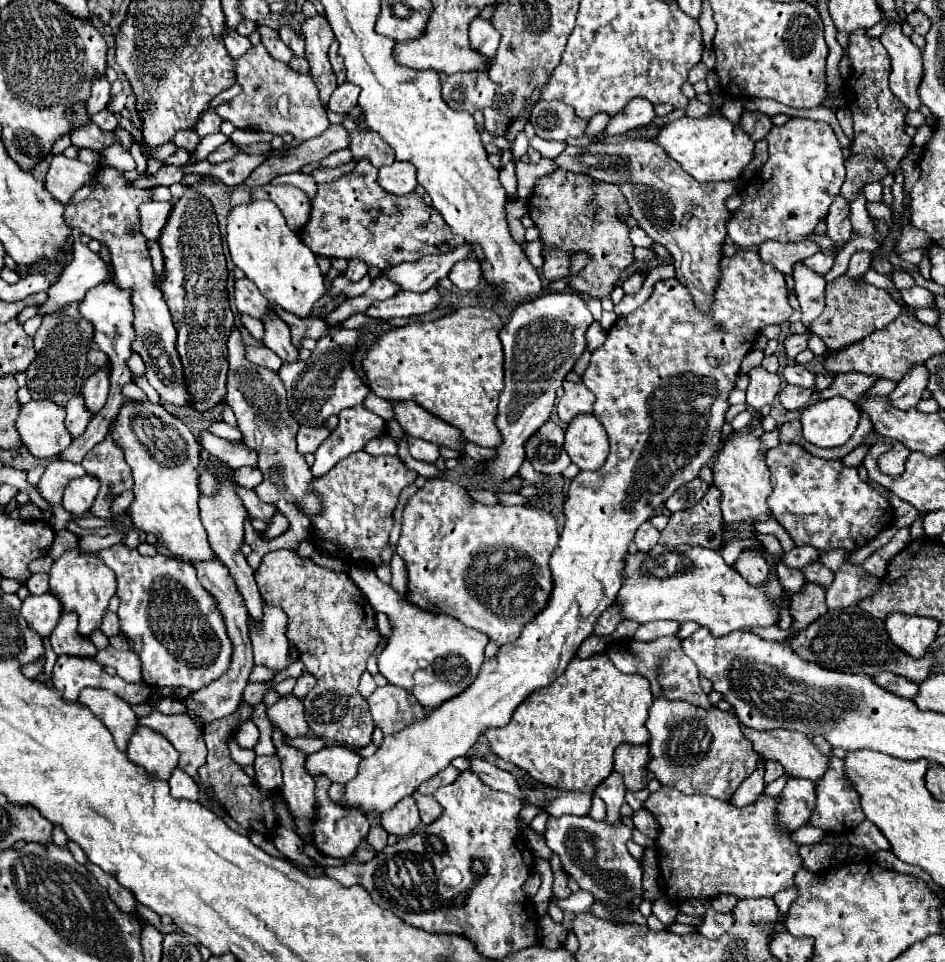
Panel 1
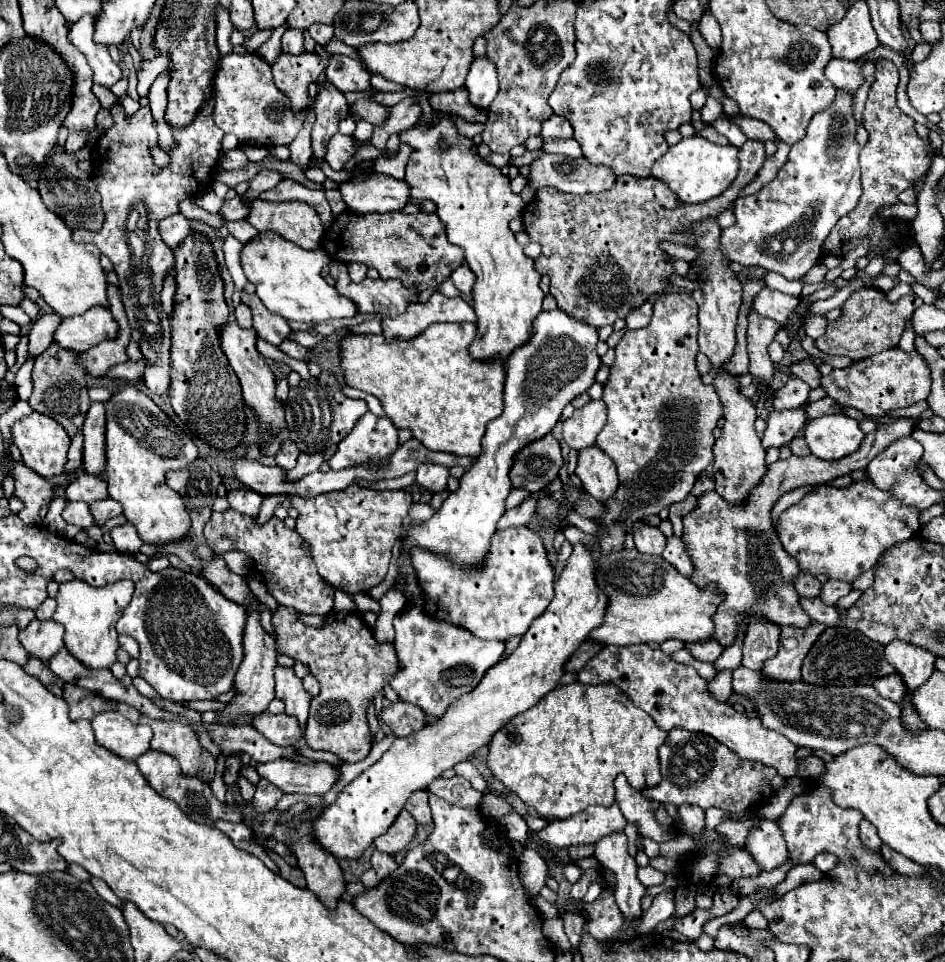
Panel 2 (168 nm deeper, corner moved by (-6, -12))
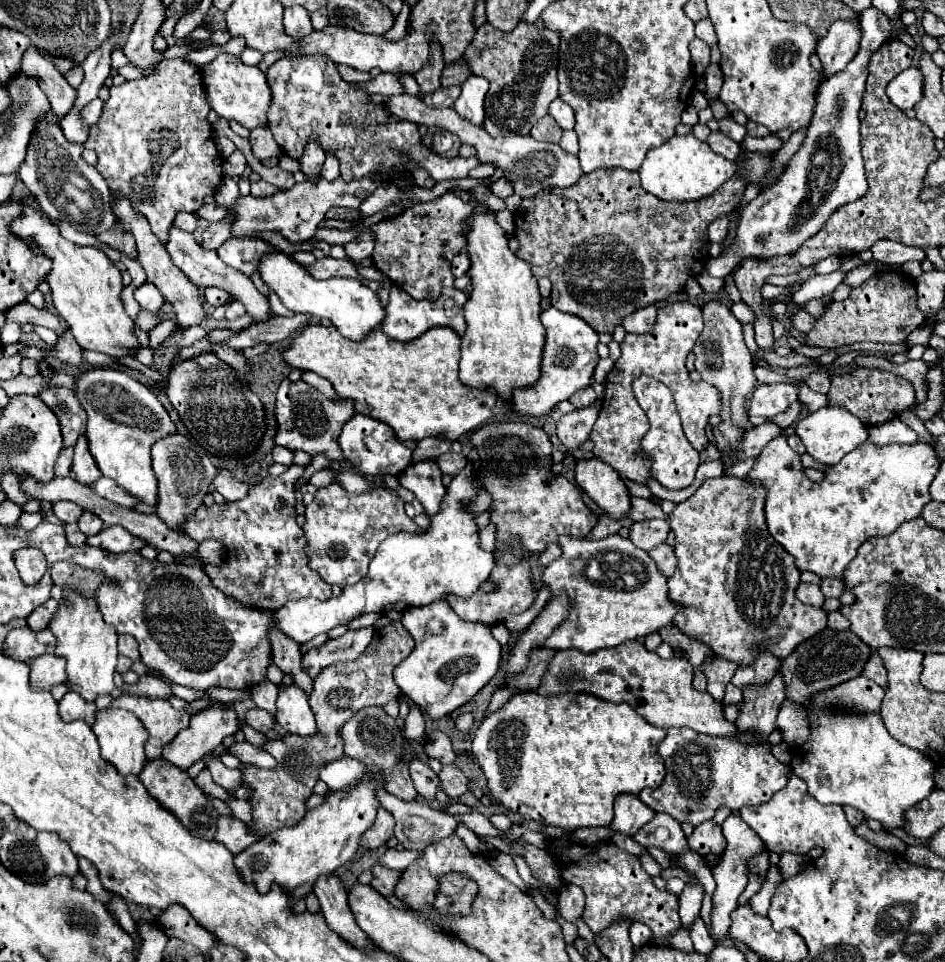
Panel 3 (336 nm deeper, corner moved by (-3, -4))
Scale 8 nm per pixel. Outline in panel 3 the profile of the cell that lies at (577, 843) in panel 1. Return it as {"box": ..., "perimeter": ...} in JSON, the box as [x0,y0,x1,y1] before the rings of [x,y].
{"box":[559,885,585,923],"perimeter":[[[567,885],[559,891],[559,911],[565,919],[575,923],[575,919],[581,917],[583,913],[583,905],[585,905],[585,895],[577,885]]]}

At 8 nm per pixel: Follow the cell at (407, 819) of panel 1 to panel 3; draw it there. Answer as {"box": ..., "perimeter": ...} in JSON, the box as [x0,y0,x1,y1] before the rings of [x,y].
{"box":[361,807,395,849],"perimeter":[[[381,807],[381,811],[377,811],[377,819],[375,819],[373,827],[369,831],[365,831],[361,845],[369,847],[369,849],[379,849],[393,837],[393,829],[395,829],[393,815]]]}

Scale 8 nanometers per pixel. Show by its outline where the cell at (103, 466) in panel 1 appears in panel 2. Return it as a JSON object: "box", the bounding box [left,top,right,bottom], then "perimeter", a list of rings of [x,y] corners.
{"box":[90,499,122,527],"perimeter":[[[104,499],[104,501],[96,501],[90,505],[92,517],[94,517],[94,525],[104,527],[104,523],[116,515],[122,515],[120,505],[114,499]]]}

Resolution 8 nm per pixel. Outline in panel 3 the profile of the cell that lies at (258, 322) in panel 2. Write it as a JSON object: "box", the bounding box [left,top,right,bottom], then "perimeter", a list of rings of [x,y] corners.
{"box":[165,227,271,323],"perimeter":[[[171,227],[169,231],[169,241],[165,245],[165,249],[169,251],[173,263],[191,279],[191,283],[199,285],[199,287],[221,287],[223,291],[229,291],[229,295],[233,295],[237,301],[241,301],[245,307],[247,307],[247,313],[249,317],[253,317],[255,323],[263,323],[265,319],[271,319],[271,309],[269,309],[269,299],[265,295],[261,295],[255,285],[251,283],[251,279],[247,275],[241,275],[241,271],[237,269],[229,269],[215,251],[209,251],[209,249],[203,249],[193,233],[187,233],[187,231],[181,231],[177,227]]]}

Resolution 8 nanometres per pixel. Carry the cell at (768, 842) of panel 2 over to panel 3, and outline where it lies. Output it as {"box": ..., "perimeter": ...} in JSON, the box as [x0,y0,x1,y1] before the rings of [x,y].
{"box":[711,815,763,939],"perimeter":[[[729,815],[723,821],[723,835],[727,839],[727,849],[721,853],[721,863],[717,863],[717,867],[711,867],[711,873],[717,881],[717,891],[713,895],[713,913],[711,913],[711,923],[713,923],[713,935],[717,935],[719,939],[725,939],[725,933],[731,925],[731,911],[737,907],[737,897],[743,893],[747,879],[749,879],[749,861],[761,853],[763,849],[763,841],[759,841],[759,835],[737,815]]]}

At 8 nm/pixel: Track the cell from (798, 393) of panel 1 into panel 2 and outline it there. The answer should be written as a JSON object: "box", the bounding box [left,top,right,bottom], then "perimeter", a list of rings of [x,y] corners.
{"box":[762,407,806,447],"perimeter":[[[800,407],[798,411],[780,411],[780,413],[770,413],[768,417],[768,427],[762,435],[762,447],[782,447],[788,441],[796,437],[796,433],[804,427],[806,415],[804,409]]]}

